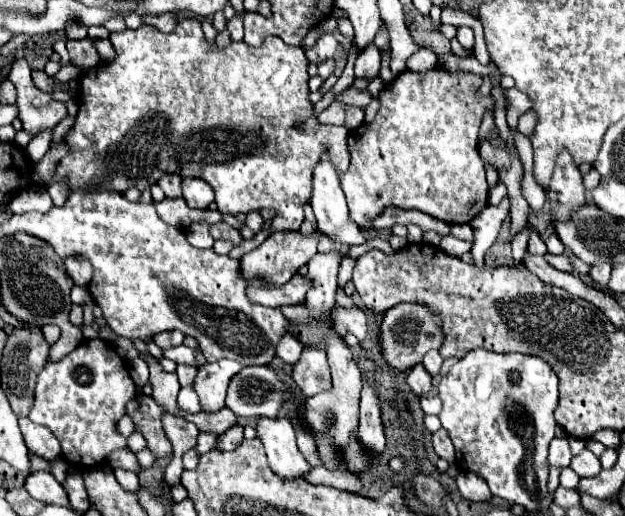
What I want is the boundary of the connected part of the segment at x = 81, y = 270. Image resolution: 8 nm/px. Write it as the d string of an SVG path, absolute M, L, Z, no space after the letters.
M69 256L69 258L65 258L65 266L77 286L89 284L89 280L93 276L93 266L85 256Z

